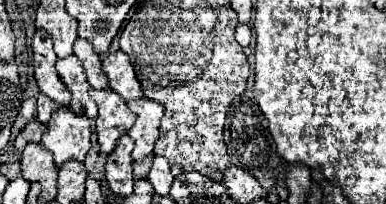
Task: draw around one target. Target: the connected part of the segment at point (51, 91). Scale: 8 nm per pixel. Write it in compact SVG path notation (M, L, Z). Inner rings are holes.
M37 30L31 46L33 46L35 80L39 84L39 90L47 98L57 102L59 106L69 106L71 92L65 88L65 84L61 82L61 78L59 78L59 74L55 70L57 56L55 56L55 50L53 50L51 36L45 30Z

